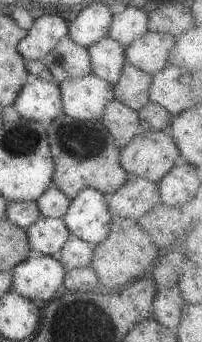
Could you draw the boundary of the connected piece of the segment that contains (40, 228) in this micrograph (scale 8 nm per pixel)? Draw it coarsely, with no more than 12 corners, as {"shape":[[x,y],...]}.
{"shape":[[61,217],[25,228],[35,255],[53,255],[69,239]]}

